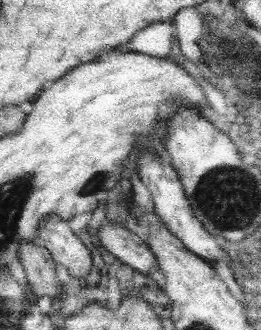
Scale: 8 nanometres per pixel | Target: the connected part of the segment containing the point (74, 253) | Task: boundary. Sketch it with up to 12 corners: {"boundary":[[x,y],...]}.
{"boundary":[[66,222],[37,223],[36,242],[71,278],[85,278],[92,255]]}

